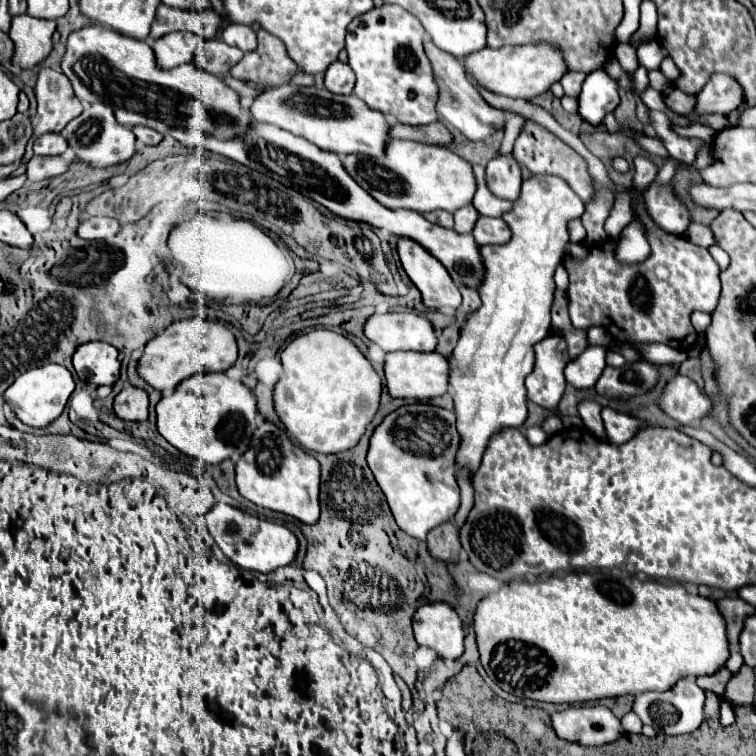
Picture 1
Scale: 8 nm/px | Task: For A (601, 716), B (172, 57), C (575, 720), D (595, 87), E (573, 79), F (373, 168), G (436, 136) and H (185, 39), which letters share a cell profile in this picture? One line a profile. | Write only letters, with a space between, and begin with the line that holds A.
A C
B H
D
E
F
G

